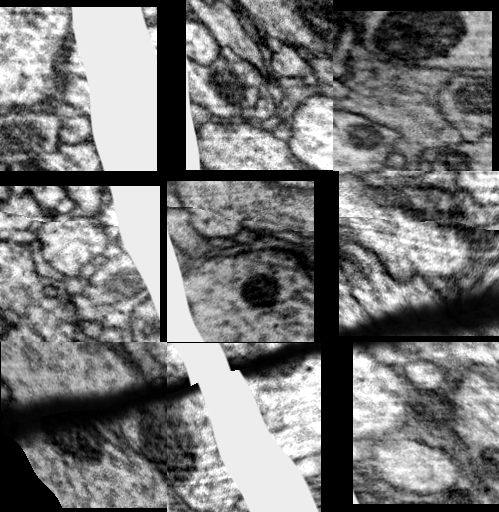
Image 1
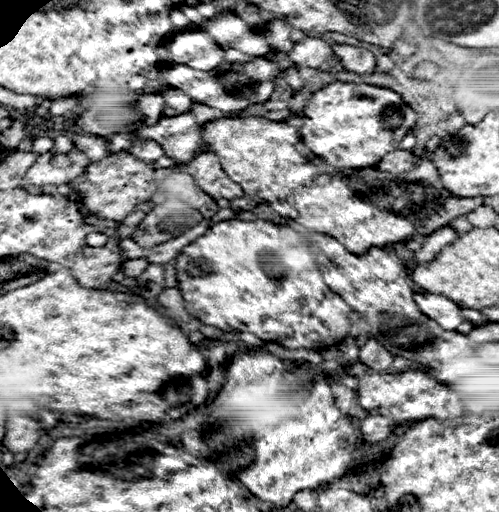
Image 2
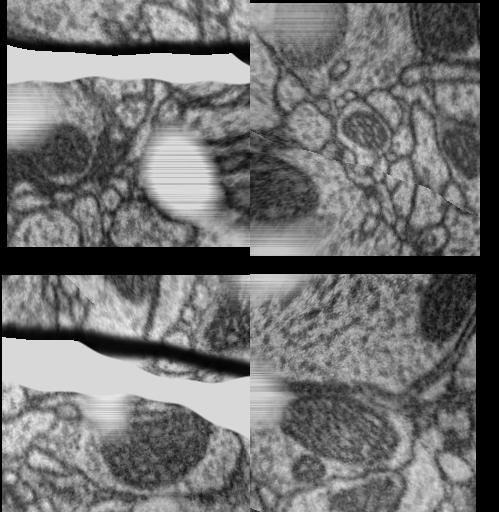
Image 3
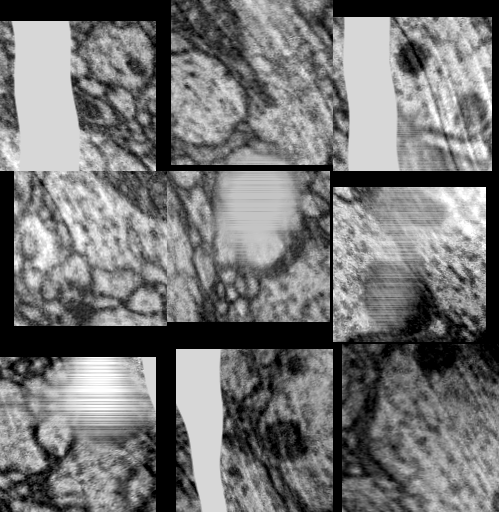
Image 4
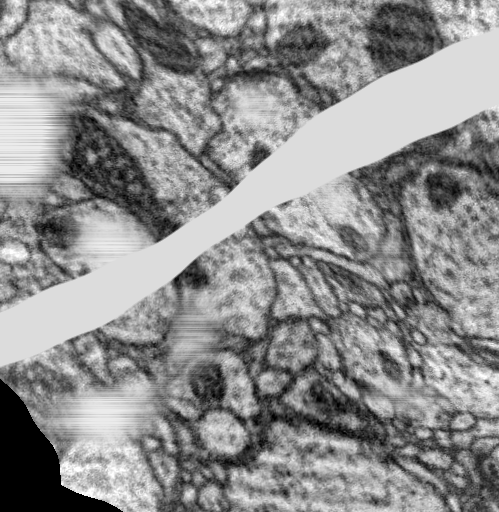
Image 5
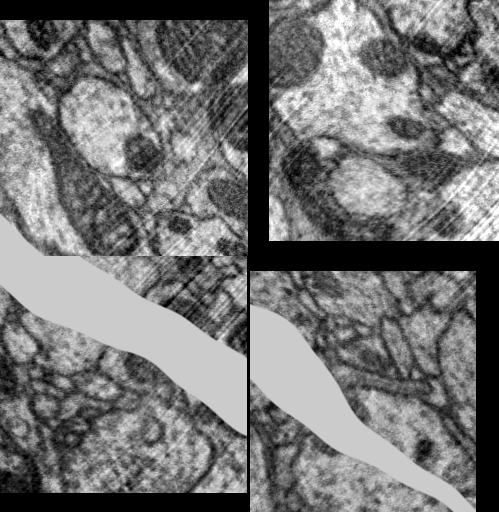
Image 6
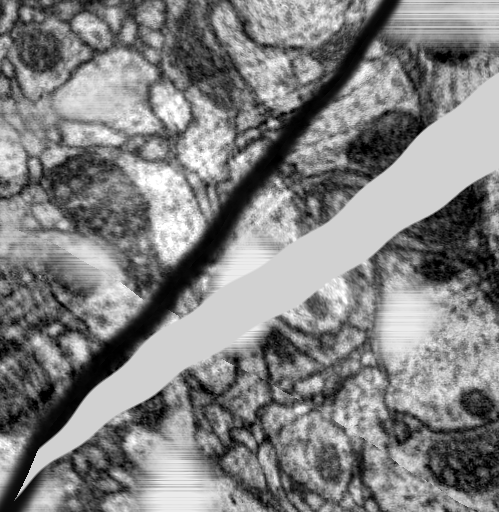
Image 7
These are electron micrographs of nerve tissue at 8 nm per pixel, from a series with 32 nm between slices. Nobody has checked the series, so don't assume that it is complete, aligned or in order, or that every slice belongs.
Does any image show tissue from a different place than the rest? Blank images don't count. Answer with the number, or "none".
3

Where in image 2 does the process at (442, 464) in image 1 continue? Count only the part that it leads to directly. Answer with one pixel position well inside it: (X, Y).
(343, 511)

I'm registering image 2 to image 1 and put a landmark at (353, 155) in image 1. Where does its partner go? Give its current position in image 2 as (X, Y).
(376, 137)

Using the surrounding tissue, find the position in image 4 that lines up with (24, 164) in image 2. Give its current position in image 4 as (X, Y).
(57, 274)

